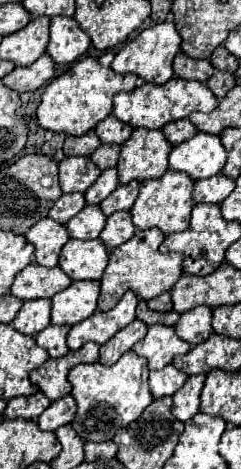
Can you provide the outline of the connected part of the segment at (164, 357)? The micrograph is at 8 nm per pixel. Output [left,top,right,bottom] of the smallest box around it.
[137,325,191,369]

